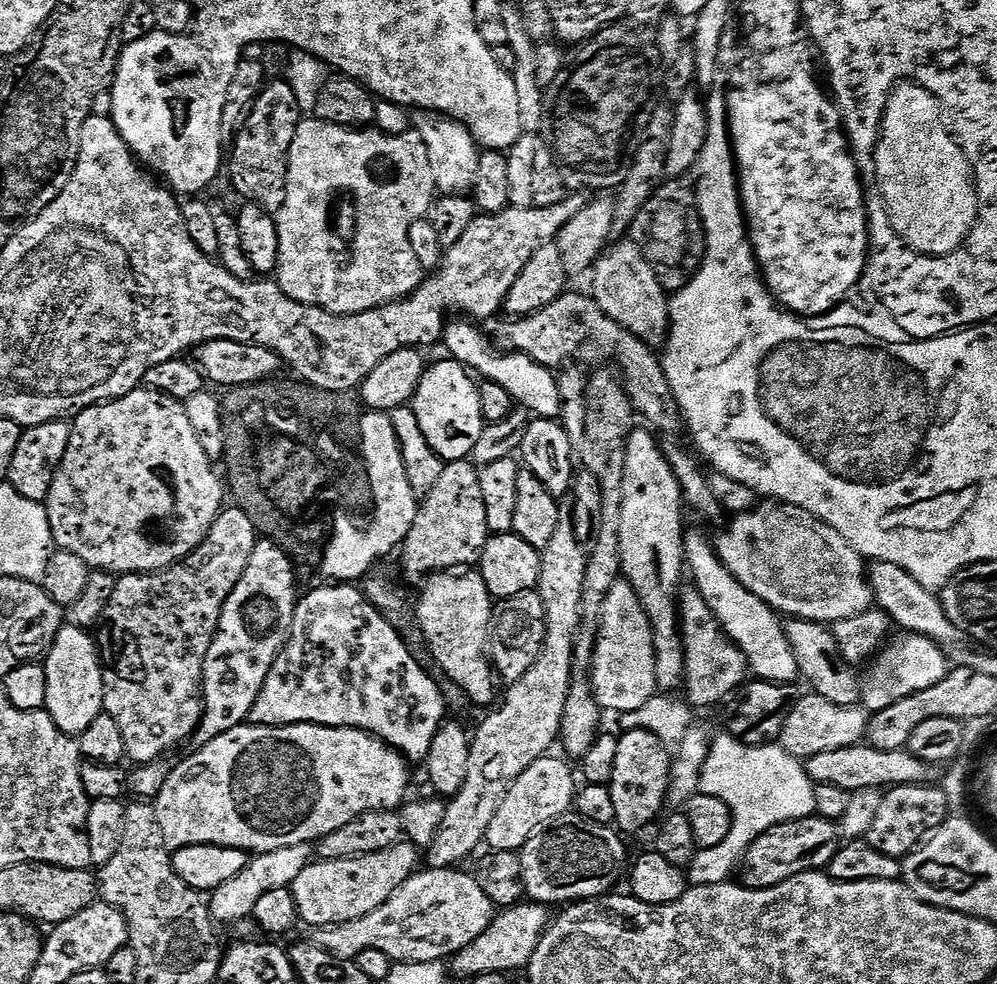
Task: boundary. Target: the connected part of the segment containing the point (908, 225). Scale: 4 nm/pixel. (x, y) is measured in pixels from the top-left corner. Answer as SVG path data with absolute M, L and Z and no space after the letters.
M902 82L885 101L882 130L878 132L873 165L876 166L878 186L886 206L887 223L901 240L915 244L927 256L946 256L964 245L967 234L964 228L973 228L980 215L979 198L976 197L976 179L971 162L961 147L959 139L946 126L943 104L936 96L919 84Z

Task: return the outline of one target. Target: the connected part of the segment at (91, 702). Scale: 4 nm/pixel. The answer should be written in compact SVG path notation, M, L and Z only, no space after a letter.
M65 626L60 629L56 639L43 661L46 674L46 702L44 708L52 715L52 720L65 734L79 738L104 712L104 669L98 655L98 644L82 628Z

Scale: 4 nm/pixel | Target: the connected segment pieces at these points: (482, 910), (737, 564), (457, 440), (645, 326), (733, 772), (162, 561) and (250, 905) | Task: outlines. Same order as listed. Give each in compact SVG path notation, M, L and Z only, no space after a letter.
M430 868L417 870L378 910L366 914L362 918L354 918L354 922L335 925L319 933L318 940L328 951L343 960L355 960L362 950L382 950L394 962L401 964L425 964L426 962L444 962L461 952L474 938L478 938L490 926L494 915L494 905L490 898L478 886L475 875L468 876L464 870L450 868Z
M760 502L749 512L738 512L731 517L728 529L714 540L714 549L721 564L750 590L758 594L777 613L797 620L817 620L829 626L837 620L854 618L873 607L872 586L866 575L866 560L851 548L838 530L822 522L814 514L793 504Z
M444 358L441 364L436 364L425 371L416 388L416 394L410 401L412 413L418 418L418 426L422 426L422 434L426 434L426 442L438 453L445 462L453 460L468 460L472 456L475 443L481 437L486 421L482 414L482 397L477 381L472 381L469 369L451 358Z
M616 242L596 261L591 273L592 289L590 295L600 309L614 322L618 322L628 332L649 346L663 345L668 339L670 321L669 293L658 282L650 262L631 242Z
M721 734L711 741L708 749L708 757L700 771L700 781L705 793L722 802L732 812L732 825L730 834L726 834L726 842L718 842L713 848L701 848L697 851L692 864L686 869L689 885L710 886L711 884L723 884L728 876L737 871L738 865L743 861L744 851L754 842L754 838L761 836L770 826L778 826L787 820L797 820L813 815L816 810L814 802L814 781L808 776L808 769L795 756L789 754L785 748L779 746L765 746L763 748L751 748L750 745L735 740L732 736Z
M141 386L135 388L130 394L119 396L116 400L96 404L93 408L80 409L75 413L72 437L62 462L56 467L46 501L48 521L55 547L61 552L78 554L78 558L82 558L82 562L86 562L89 569L113 574L160 572L164 568L170 568L173 564L187 560L204 541L206 534L212 528L212 523L216 520L216 515L226 504L224 501L224 496L226 500L225 481L221 477L219 480L212 473L212 464L214 464L213 459L202 446L202 442L198 442L198 434L194 434L194 426L190 426L190 418L184 412L184 404L160 392L155 392L152 388Z
M299 844L298 846L286 846L282 850L270 850L253 855L248 865L230 882L222 882L216 891L210 896L210 911L213 921L226 924L234 920L248 920L251 917L254 906L262 894L270 894L270 890L291 889L294 878L306 870L306 866L313 863L314 848L312 844Z

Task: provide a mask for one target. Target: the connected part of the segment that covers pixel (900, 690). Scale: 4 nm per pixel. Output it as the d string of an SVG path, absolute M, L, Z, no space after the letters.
M900 634L894 640L885 643L876 653L867 665L868 673L863 673L860 681L860 704L869 713L886 710L886 706L894 706L894 702L902 702L902 698L910 698L910 694L918 694L918 690L930 690L930 686L938 686L938 682L942 682L942 678L950 671L950 663L940 649L943 647L929 636Z

